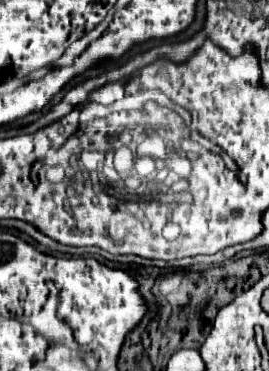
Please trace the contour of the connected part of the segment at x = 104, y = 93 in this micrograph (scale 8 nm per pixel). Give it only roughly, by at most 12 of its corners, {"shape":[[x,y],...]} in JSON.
{"shape":[[106,84],[92,94],[98,104],[112,104],[126,96],[126,84]]}

